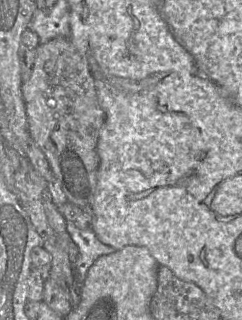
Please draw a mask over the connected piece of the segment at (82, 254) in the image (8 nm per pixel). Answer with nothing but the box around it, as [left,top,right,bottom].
[66,221,116,288]

